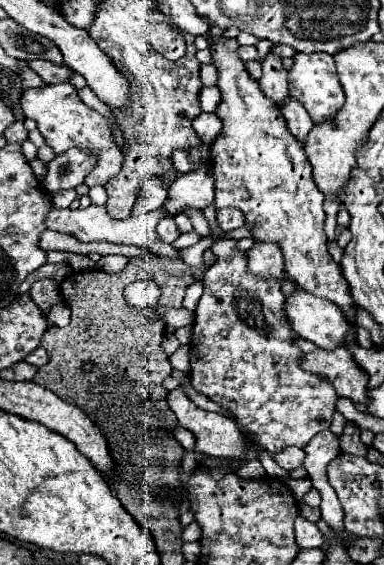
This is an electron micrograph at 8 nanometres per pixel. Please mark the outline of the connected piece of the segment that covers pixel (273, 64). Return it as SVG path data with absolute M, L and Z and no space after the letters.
M269 51L265 55L265 59L261 61L261 65L263 65L263 77L259 81L263 93L269 99L273 99L277 105L281 105L283 99L287 99L287 95L289 95L289 89L287 89L287 71L285 71L281 59L283 59L281 55Z

